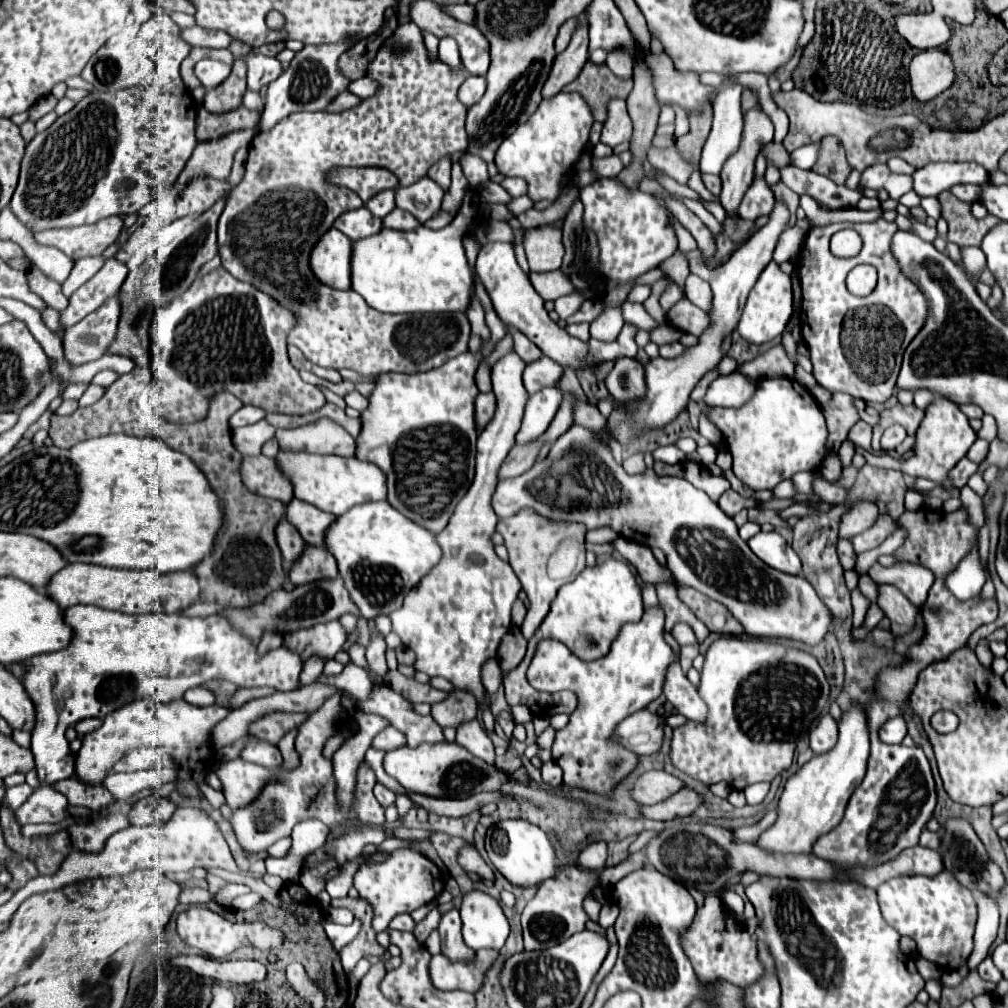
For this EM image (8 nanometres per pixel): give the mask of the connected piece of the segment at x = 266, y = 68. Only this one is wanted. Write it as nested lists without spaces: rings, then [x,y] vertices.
[[[233,40],[229,46],[229,52],[235,60],[243,60],[247,64],[247,86],[249,90],[259,92],[261,86],[273,82],[281,74],[281,62],[277,62],[271,56],[259,54],[255,46]]]

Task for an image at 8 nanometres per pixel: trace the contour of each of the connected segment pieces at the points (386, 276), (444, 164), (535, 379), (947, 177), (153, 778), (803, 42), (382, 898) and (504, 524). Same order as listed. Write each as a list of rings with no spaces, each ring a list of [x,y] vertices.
[[[469,190],[459,214],[453,218],[451,224],[447,224],[441,230],[431,230],[427,226],[419,226],[417,230],[409,230],[409,232],[383,228],[379,234],[355,242],[355,246],[353,246],[355,250],[351,256],[351,288],[357,294],[361,294],[371,308],[375,308],[379,312],[389,312],[389,314],[461,312],[461,314],[465,314],[471,304],[475,274],[465,258],[463,234],[471,228],[473,220],[479,220],[483,216],[485,204],[487,202],[481,198],[479,192]]]
[[[447,154],[447,158],[441,158],[439,162],[435,162],[435,166],[431,166],[431,170],[427,172],[427,176],[433,178],[443,190],[447,190],[449,184],[451,184],[449,172],[451,172],[451,156]]]
[[[543,355],[540,359],[525,366],[523,384],[529,394],[535,394],[543,386],[553,386],[561,378],[563,368]]]
[[[935,162],[913,174],[913,190],[919,196],[937,196],[957,184],[985,184],[987,170],[975,162]]]
[[[155,768],[127,774],[109,774],[105,780],[105,788],[113,794],[115,802],[123,802],[139,794],[141,790],[155,788],[159,784],[159,774]]]
[[[813,21],[806,22],[797,44],[797,50],[804,48],[812,39],[815,33],[815,23]]]
[[[400,849],[400,858],[387,858],[381,864],[369,864],[355,872],[355,888],[373,906],[372,927],[376,933],[384,931],[397,914],[411,913],[435,900],[443,886],[441,870],[429,858],[411,849]]]
[[[525,508],[509,518],[499,518],[497,532],[505,540],[505,548],[509,552],[509,564],[511,564],[515,576],[519,578],[523,590],[527,592],[527,598],[529,598],[529,610],[527,610],[525,622],[521,626],[521,632],[525,638],[531,638],[533,632],[539,628],[539,624],[543,622],[543,618],[547,616],[549,604],[555,598],[557,590],[567,582],[563,578],[549,578],[549,572],[547,572],[549,556],[555,552],[555,548],[559,548],[559,544],[563,540],[575,540],[575,544],[579,548],[583,548],[581,558],[577,560],[577,564],[581,564],[581,570],[583,570],[585,568],[585,532],[587,530],[583,524],[567,522],[567,520],[553,520],[547,516],[539,516],[531,508]]]

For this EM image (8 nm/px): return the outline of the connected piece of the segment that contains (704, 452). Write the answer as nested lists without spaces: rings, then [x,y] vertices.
[[[706,445],[698,447],[696,451],[700,455],[703,464],[710,464],[716,461],[718,449],[715,446]]]

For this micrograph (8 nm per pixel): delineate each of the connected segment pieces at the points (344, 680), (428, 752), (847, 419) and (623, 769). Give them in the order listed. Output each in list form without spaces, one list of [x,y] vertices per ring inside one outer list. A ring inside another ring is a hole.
[[[347,664],[345,670],[337,676],[325,676],[321,674],[315,682],[319,684],[327,684],[327,686],[335,686],[337,690],[343,690],[343,692],[351,692],[355,698],[365,698],[369,694],[369,686],[371,686],[371,680],[369,680],[369,674],[365,668],[361,666],[355,666],[355,664]]]
[[[423,742],[417,748],[401,746],[385,754],[383,768],[405,790],[431,796],[431,798],[451,798],[451,800],[463,800],[479,792],[499,790],[507,780],[499,768],[481,762],[479,758],[471,756],[465,748],[461,748],[455,742],[441,742],[441,744]]]
[[[833,394],[833,398],[823,406],[823,414],[829,428],[825,456],[833,454],[841,446],[841,442],[847,440],[851,426],[859,420],[857,410],[851,400],[853,398],[849,394]]]
[[[661,604],[645,608],[639,622],[627,622],[619,630],[619,636],[611,644],[611,652],[605,658],[583,662],[575,658],[571,650],[559,642],[545,638],[539,642],[527,680],[535,690],[559,692],[571,690],[579,698],[579,706],[569,718],[569,724],[555,732],[553,760],[563,770],[563,782],[567,786],[579,786],[593,792],[609,792],[613,784],[625,778],[635,766],[637,756],[621,746],[609,742],[613,728],[629,714],[643,710],[649,702],[661,696],[667,666],[675,654],[663,638],[665,610]]]

